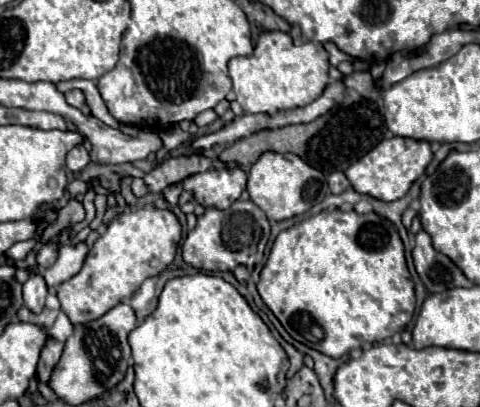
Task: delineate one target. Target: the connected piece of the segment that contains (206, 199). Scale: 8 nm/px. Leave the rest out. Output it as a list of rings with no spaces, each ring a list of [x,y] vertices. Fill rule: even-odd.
[[[221,168],[193,174],[183,180],[183,188],[195,196],[201,206],[229,208],[245,190],[247,174],[241,168]]]

